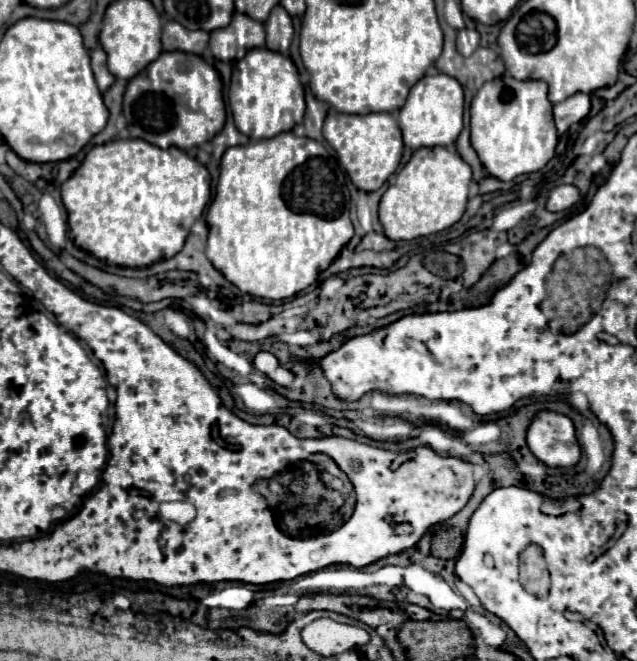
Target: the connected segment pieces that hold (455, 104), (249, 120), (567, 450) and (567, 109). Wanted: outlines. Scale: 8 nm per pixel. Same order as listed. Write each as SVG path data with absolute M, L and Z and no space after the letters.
M423 76L417 84L411 86L409 98L399 112L399 128L403 132L403 144L411 150L433 148L433 146L451 146L459 132L463 130L463 88L461 84L447 76Z
M255 48L247 52L247 56L233 68L229 106L233 110L237 130L253 140L265 140L277 136L279 132L289 132L303 120L305 114L303 86L291 58L267 48Z
M539 412L527 430L529 450L549 468L573 468L581 446L573 422L557 412Z
M575 94L559 104L553 106L553 116L555 116L555 126L559 134L567 132L567 128L575 122L581 122L591 110L591 100L589 94Z

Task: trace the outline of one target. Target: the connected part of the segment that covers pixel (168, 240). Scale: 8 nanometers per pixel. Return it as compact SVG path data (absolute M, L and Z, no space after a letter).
M139 138L95 146L61 186L73 242L115 266L143 268L179 252L209 198L209 172L195 158L171 146L161 150Z

